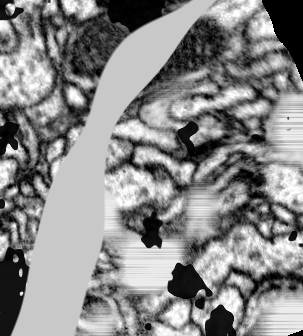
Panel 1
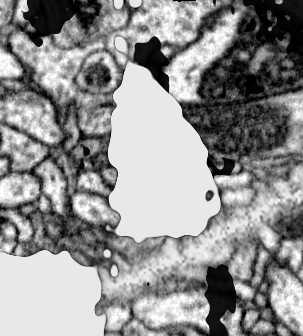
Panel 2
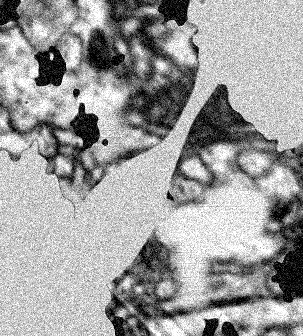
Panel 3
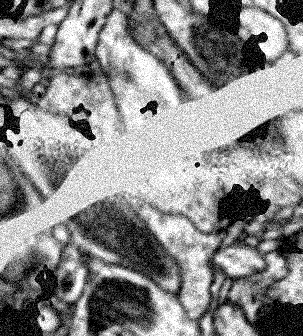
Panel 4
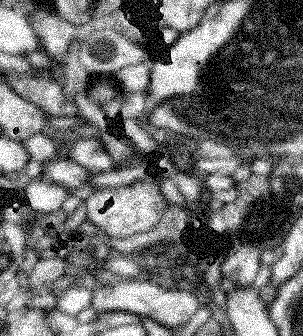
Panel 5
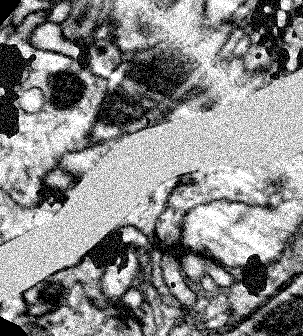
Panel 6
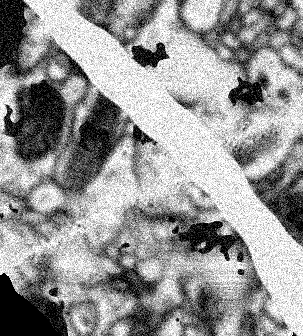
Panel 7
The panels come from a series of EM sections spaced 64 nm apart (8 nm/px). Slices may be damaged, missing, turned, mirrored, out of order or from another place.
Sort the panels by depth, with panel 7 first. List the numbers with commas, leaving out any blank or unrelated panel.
7, 4, 6, 3, 1, 2, 5

